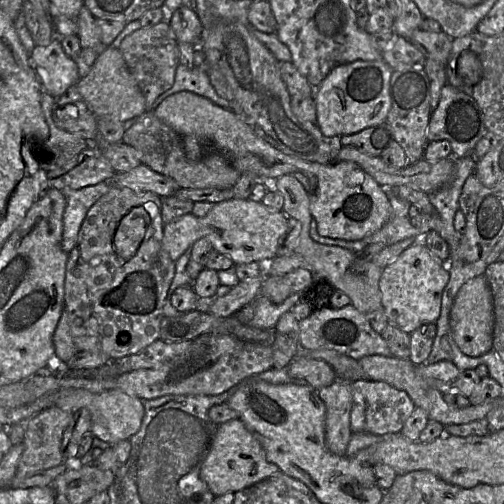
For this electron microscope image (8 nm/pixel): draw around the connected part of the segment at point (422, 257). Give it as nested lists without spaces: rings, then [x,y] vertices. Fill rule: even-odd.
[[[414,242],[382,270],[379,288],[388,324],[411,334],[423,324],[435,323],[440,316],[442,293],[448,281],[449,272],[444,262],[436,259],[424,242]]]

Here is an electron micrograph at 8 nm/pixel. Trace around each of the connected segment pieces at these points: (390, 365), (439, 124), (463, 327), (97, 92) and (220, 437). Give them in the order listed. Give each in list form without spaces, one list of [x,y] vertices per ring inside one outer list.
[[[370,355],[358,359],[358,363],[365,373],[365,380],[382,381],[398,390],[406,392],[414,405],[422,408],[427,413],[429,420],[437,421],[444,426],[485,420],[487,414],[494,408],[495,401],[488,401],[478,405],[470,404],[465,408],[450,406],[443,400],[443,394],[440,391],[430,387],[418,375],[417,365],[413,364],[408,358],[399,359],[393,356]]]
[[[446,84],[441,90],[440,101],[430,115],[427,128],[427,140],[449,141],[454,158],[472,154],[477,142],[486,134],[483,113],[476,101],[456,87]]]
[[[484,274],[469,279],[460,287],[450,311],[450,324],[453,339],[465,355],[479,357],[492,350],[494,330],[493,295]]]
[[[108,46],[100,53],[90,72],[76,83],[76,87],[82,100],[96,118],[125,122],[138,118],[146,111],[144,95],[118,48]]]
[[[234,419],[218,426],[211,449],[200,469],[200,478],[217,497],[248,488],[278,471],[276,464],[267,462],[266,452],[257,437],[240,419]]]

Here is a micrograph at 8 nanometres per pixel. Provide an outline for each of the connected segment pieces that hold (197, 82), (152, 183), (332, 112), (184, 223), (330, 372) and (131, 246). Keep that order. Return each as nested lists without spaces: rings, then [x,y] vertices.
[[[178,64],[172,87],[156,98],[152,111],[164,99],[181,91],[195,93],[209,99],[222,108],[229,108],[229,102],[217,94],[210,82],[209,76],[202,67],[187,68],[184,65]]]
[[[144,164],[128,172],[116,173],[110,184],[135,192],[152,192],[161,198],[174,196],[180,188],[172,178],[159,174]]]
[[[382,59],[337,66],[315,89],[316,125],[327,137],[355,134],[385,122],[391,107],[391,69]]]
[[[232,198],[214,204],[212,209],[204,217],[196,217],[192,213],[189,213],[173,222],[165,224],[163,228],[162,247],[175,262],[197,240],[206,238],[211,243],[213,249],[221,254],[227,255],[235,265],[251,262],[266,265],[276,257],[279,240],[286,231],[287,218],[282,211],[271,210],[261,202]]]
[[[298,356],[287,366],[292,378],[304,379],[311,387],[318,390],[337,380],[334,369],[323,360]]]
[[[142,206],[133,207],[120,220],[113,238],[118,257],[127,261],[136,254],[150,223],[150,216]]]

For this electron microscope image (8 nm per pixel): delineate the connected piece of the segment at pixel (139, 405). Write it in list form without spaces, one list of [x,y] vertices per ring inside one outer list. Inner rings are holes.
[[[67,389],[57,393],[54,406],[74,414],[80,409],[87,409],[91,414],[91,433],[110,445],[122,440],[129,440],[136,434],[145,414],[143,401],[121,390],[92,393],[84,389]]]

